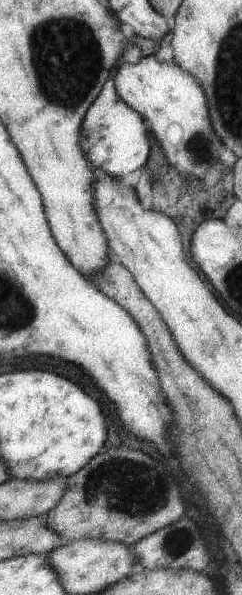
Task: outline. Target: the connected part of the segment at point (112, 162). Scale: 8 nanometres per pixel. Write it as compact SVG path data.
M122 57L113 67L104 85L104 90L87 111L83 125L81 125L81 147L92 169L102 169L106 174L120 179L144 168L150 159L149 153L151 153L149 123L117 91L115 76L121 63L123 63Z

